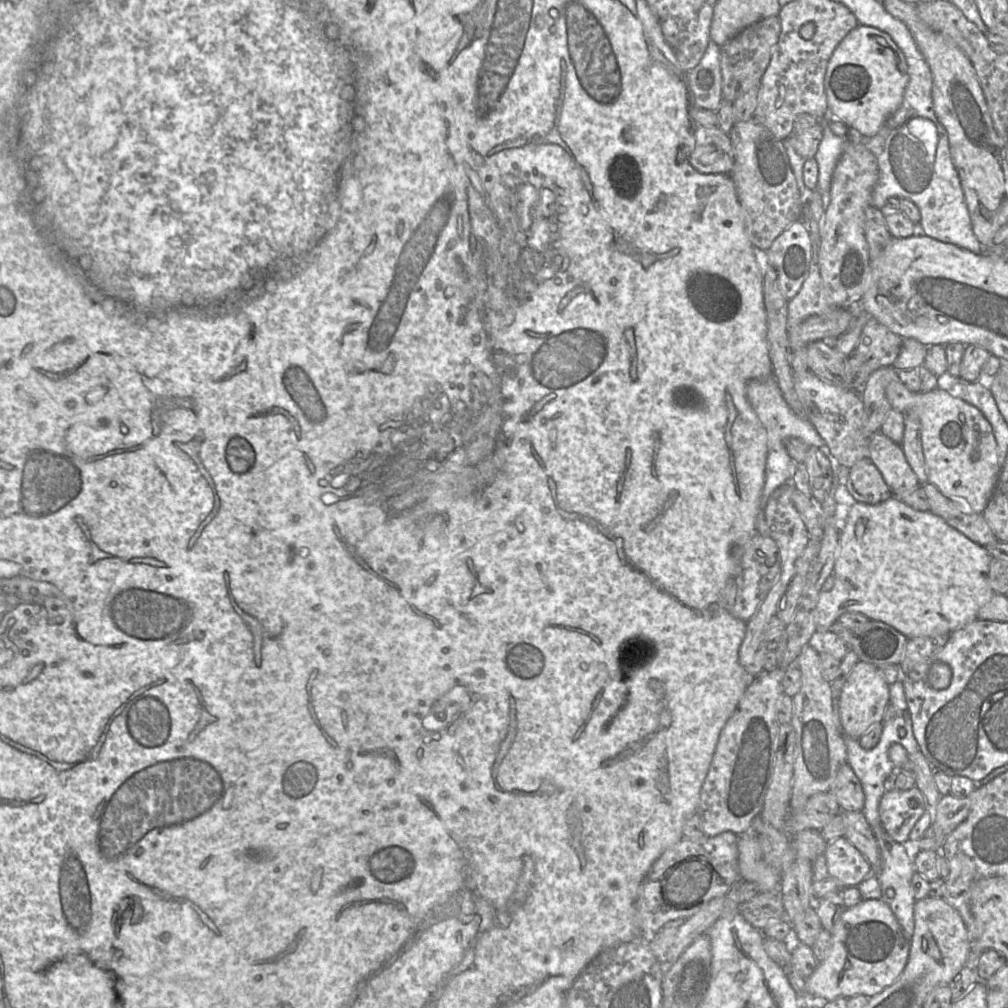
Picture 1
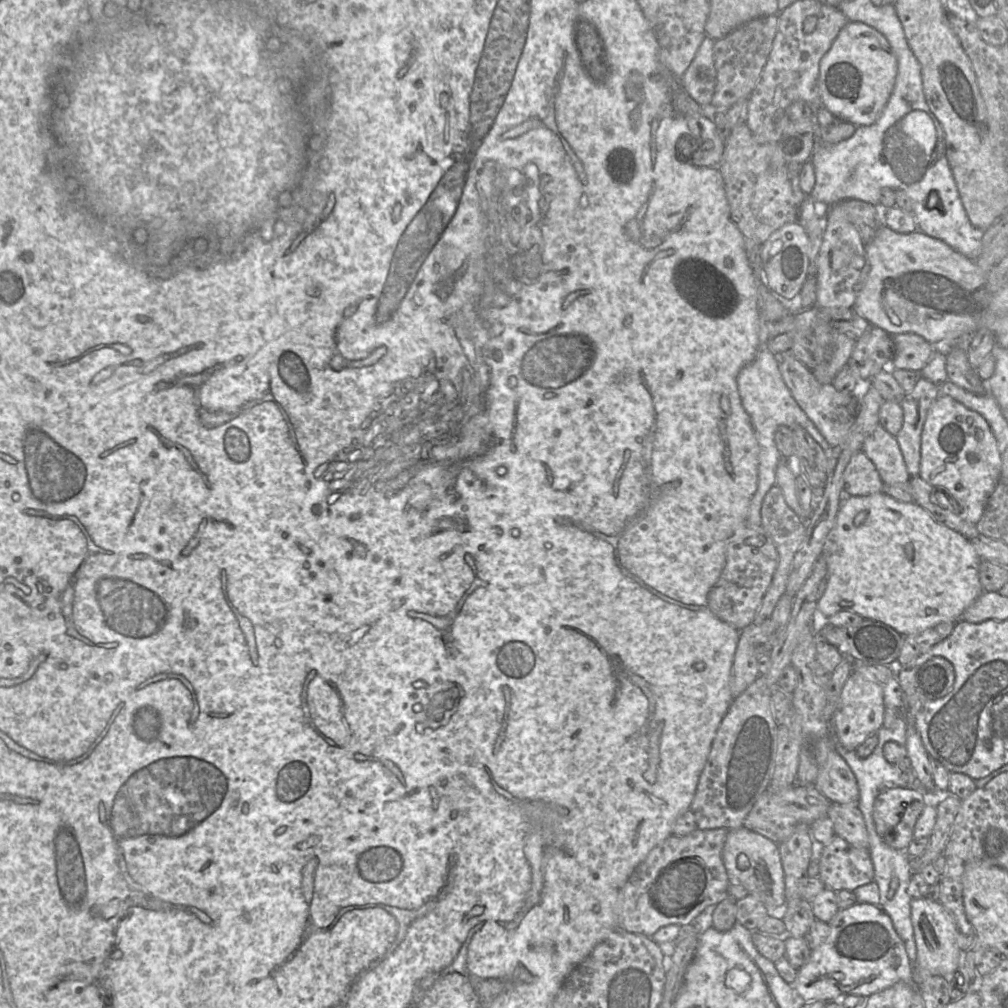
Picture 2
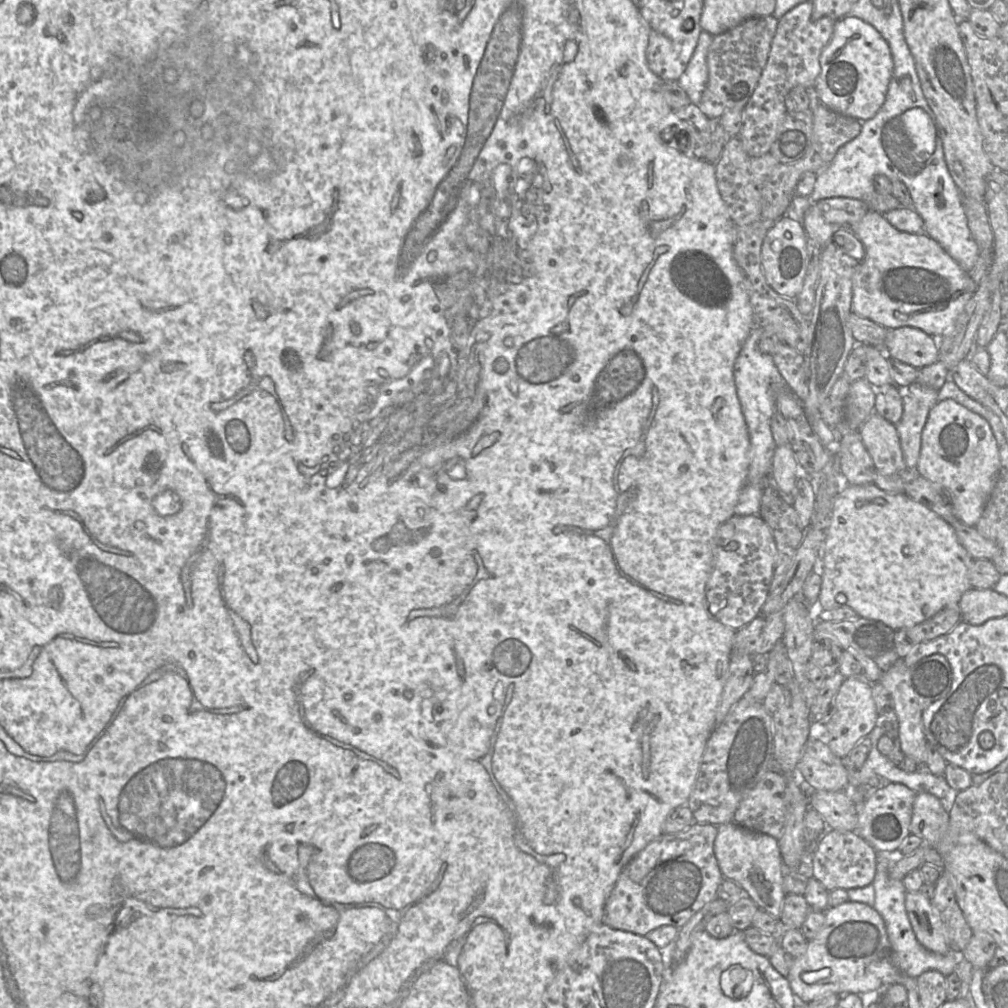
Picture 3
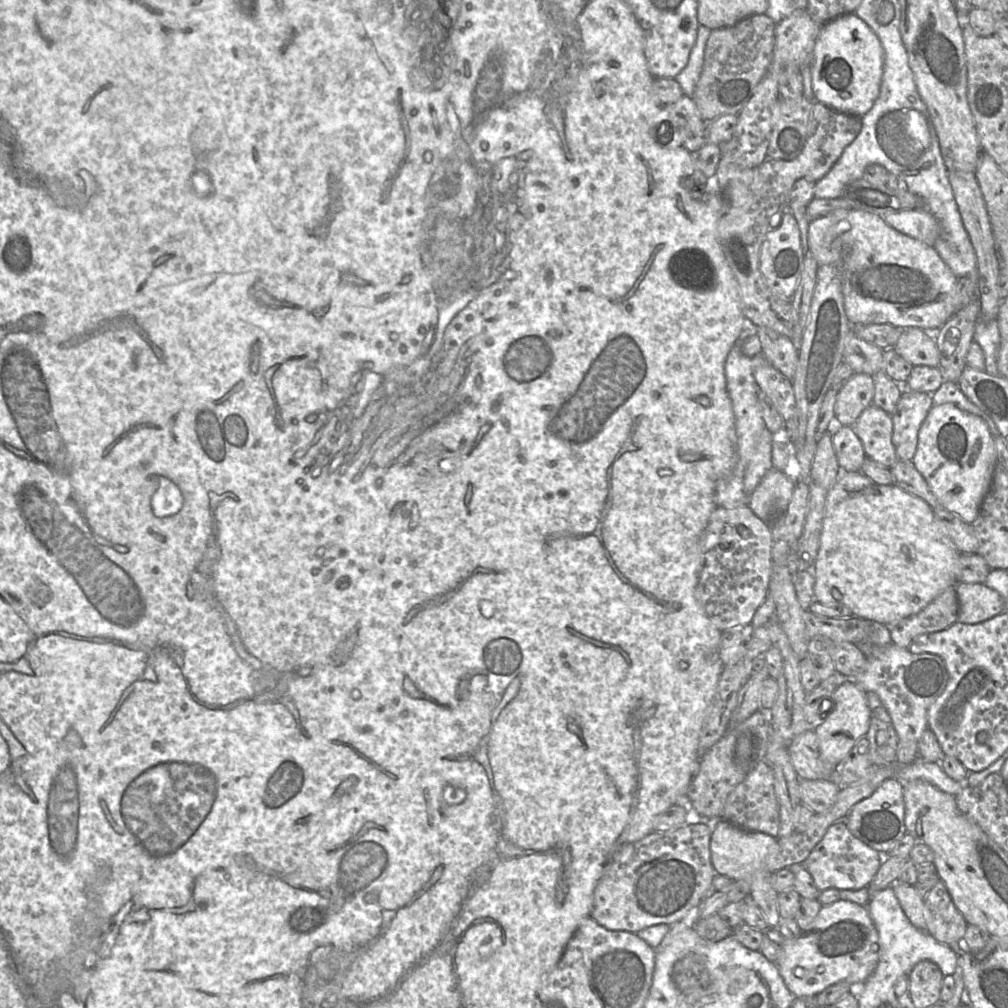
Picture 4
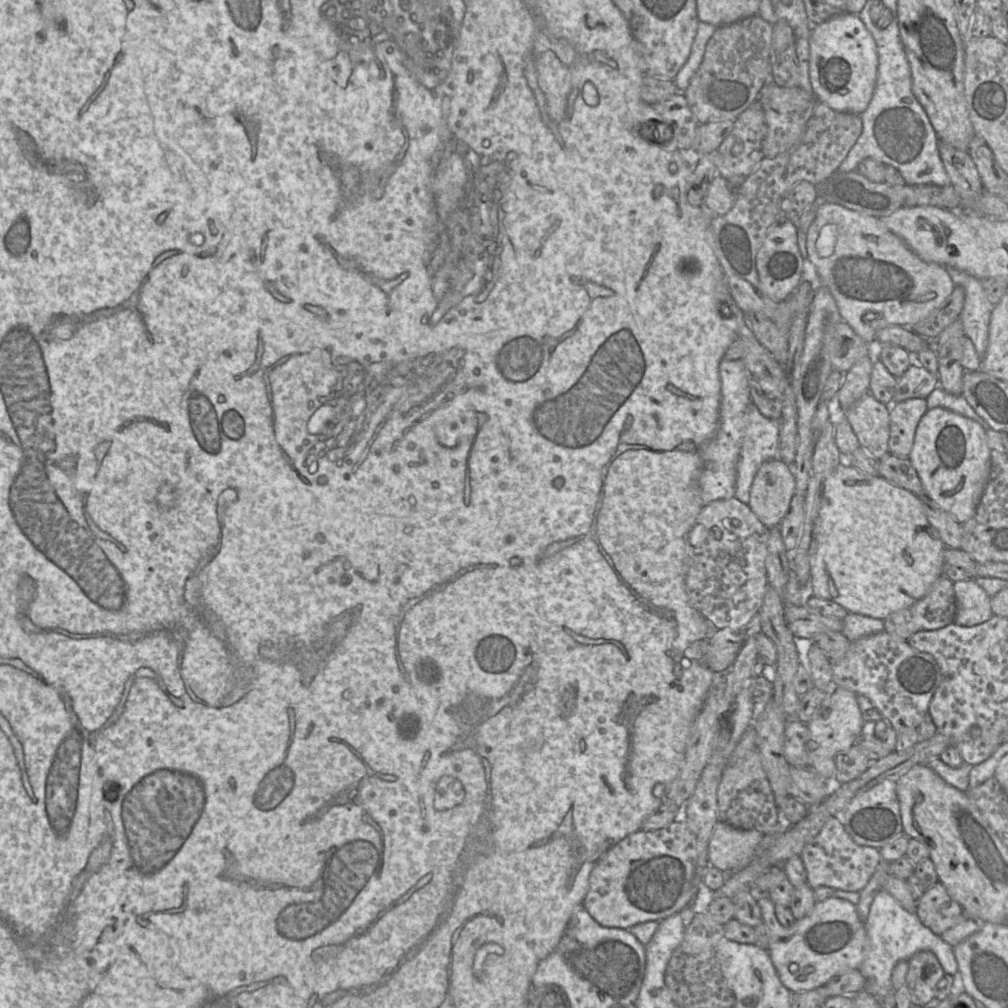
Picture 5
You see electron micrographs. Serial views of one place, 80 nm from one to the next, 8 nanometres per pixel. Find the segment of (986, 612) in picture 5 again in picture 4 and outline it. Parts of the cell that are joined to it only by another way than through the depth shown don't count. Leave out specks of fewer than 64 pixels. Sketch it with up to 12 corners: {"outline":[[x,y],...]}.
{"outline":[[983,583],[956,584],[958,622],[978,624],[1005,611]]}

